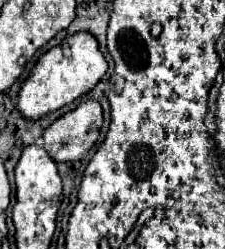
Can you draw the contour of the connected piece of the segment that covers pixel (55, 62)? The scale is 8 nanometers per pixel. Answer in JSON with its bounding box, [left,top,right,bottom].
[17,33,107,121]

